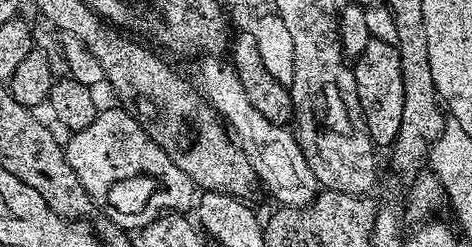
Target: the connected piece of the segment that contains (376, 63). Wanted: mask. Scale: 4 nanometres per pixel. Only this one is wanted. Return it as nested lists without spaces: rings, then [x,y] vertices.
[[[369,40],[367,47],[355,59],[352,66],[355,87],[359,91],[359,103],[374,146],[392,146],[399,135],[399,123],[403,123],[403,67],[401,52],[391,43]]]

